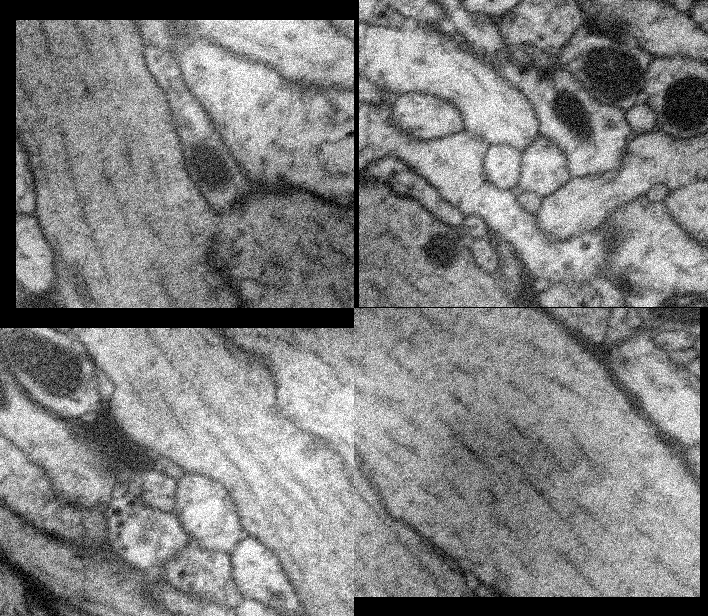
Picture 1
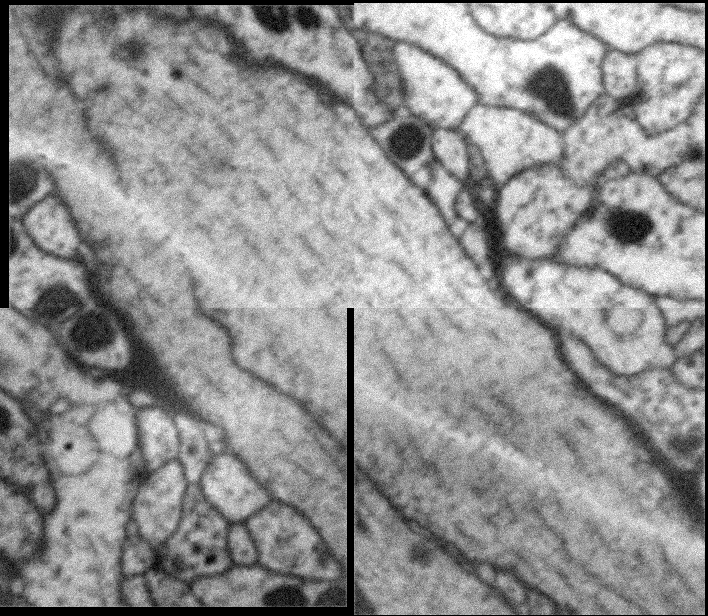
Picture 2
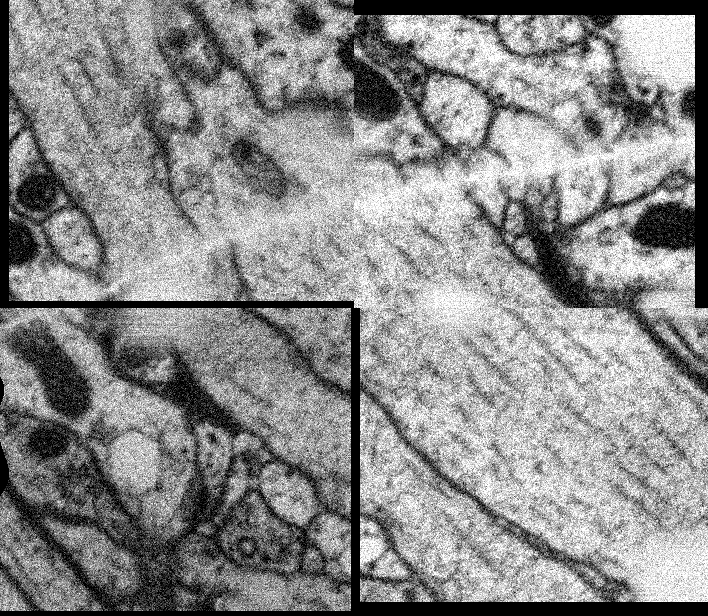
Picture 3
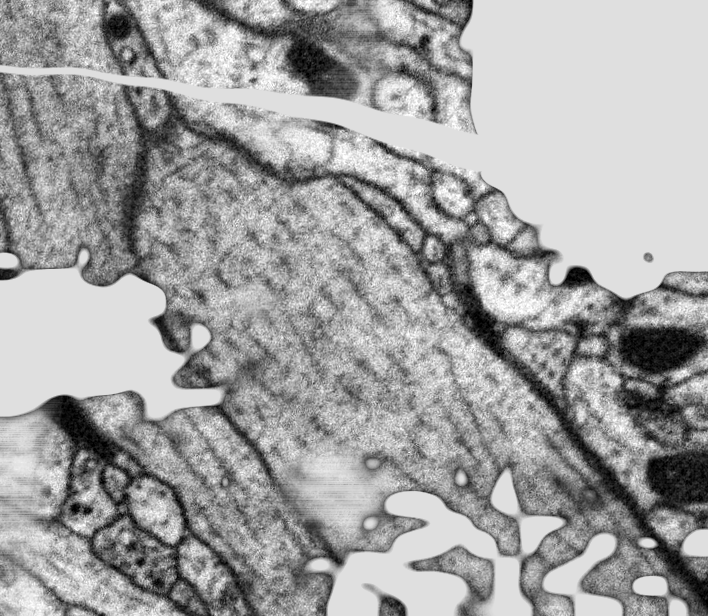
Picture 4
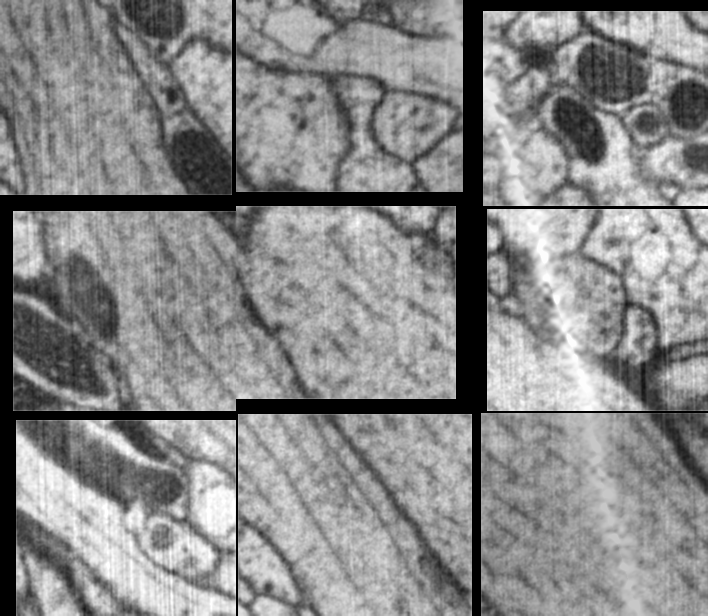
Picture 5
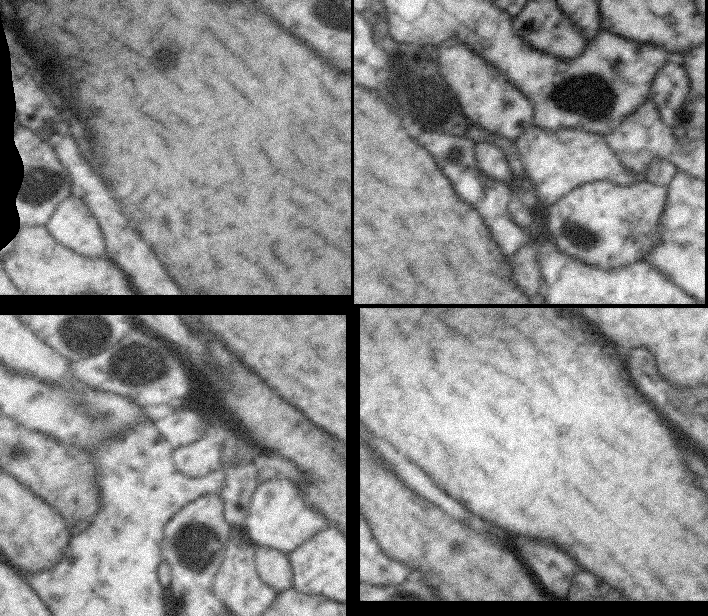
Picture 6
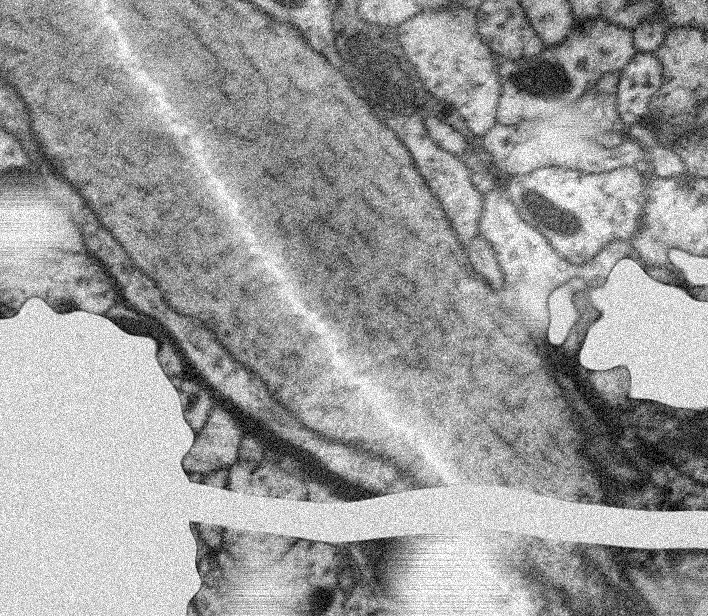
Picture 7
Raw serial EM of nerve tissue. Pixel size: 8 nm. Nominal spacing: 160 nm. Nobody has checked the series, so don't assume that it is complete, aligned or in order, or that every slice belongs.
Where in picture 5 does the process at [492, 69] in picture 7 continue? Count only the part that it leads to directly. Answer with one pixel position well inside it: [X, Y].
[404, 125]

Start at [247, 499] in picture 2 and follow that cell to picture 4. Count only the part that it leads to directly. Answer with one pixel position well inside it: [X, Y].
[150, 504]

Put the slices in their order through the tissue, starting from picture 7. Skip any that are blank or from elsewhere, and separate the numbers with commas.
7, 6, 2, 3, 4, 1, 5

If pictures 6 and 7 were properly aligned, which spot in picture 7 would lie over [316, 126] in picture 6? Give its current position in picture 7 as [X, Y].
[277, 112]

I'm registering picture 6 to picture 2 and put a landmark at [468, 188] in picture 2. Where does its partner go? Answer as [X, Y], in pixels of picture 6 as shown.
[517, 201]

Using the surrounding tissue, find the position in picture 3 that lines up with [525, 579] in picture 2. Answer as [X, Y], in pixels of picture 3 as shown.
[600, 554]

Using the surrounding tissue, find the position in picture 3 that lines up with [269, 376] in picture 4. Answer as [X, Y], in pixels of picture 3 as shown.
[384, 331]

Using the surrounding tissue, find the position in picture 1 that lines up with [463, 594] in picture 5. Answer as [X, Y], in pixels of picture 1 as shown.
[450, 562]

